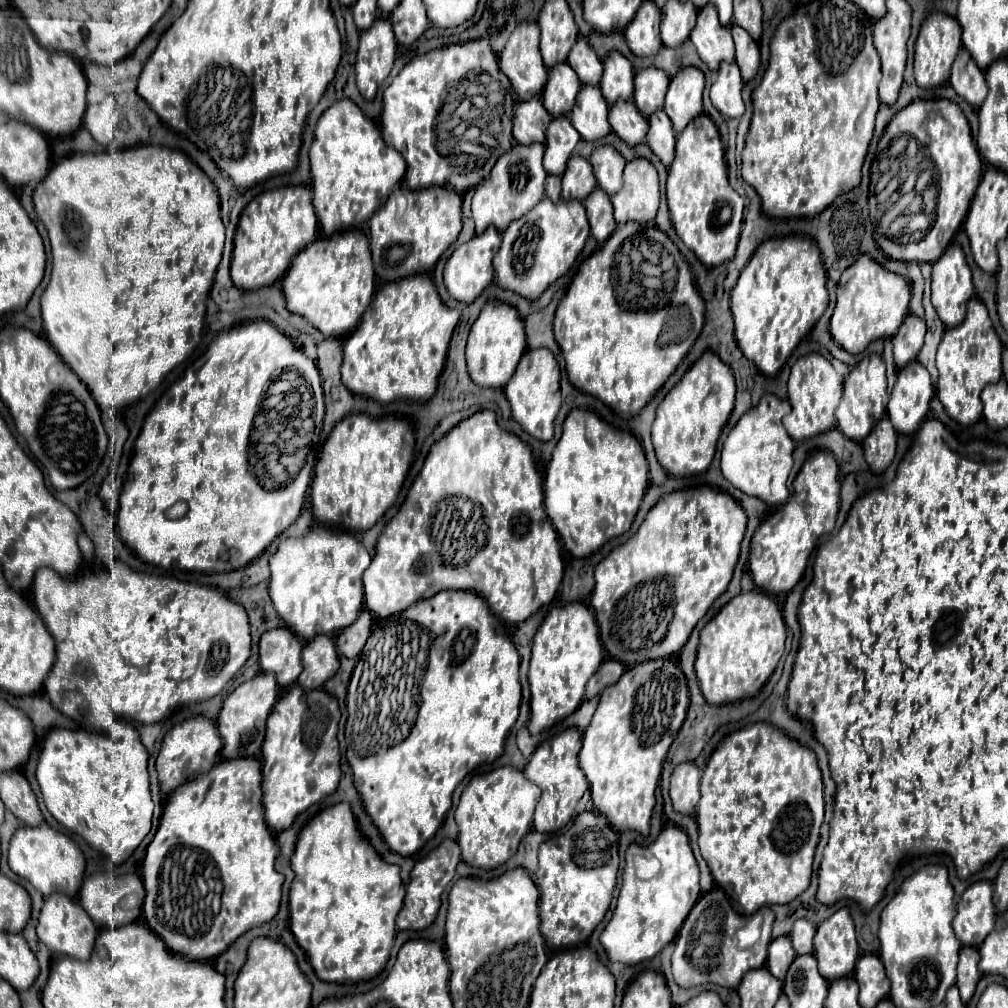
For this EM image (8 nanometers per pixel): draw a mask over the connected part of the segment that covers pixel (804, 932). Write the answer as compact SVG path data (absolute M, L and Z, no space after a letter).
M798 920L794 924L794 930L790 934L790 940L794 944L794 950L798 956L802 954L812 954L814 952L814 946L812 946L812 940L814 940L814 934L816 934L816 926L808 920Z

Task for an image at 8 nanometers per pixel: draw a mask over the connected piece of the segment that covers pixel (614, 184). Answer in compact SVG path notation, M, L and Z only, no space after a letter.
M600 146L592 154L590 164L594 168L598 188L602 188L608 196L616 194L622 188L622 170L626 162L612 146Z

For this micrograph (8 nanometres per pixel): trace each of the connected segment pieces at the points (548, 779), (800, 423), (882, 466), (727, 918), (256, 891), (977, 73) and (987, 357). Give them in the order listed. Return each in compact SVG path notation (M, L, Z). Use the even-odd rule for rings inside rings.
M568 728L562 734L546 740L542 746L538 746L538 750L532 754L528 766L524 768L526 778L542 788L542 798L534 812L534 830L536 832L544 834L544 832L556 832L556 830L564 828L570 822L582 794L588 790L588 780L578 766L580 746L582 746L580 732L576 728Z
M804 356L792 366L788 380L788 398L792 410L784 418L784 426L792 440L806 440L816 434L824 434L824 430L832 430L832 426L836 426L834 412L842 398L842 376L838 376L834 366L824 356Z
M884 416L874 426L874 430L862 440L862 448L864 448L868 466L876 474L882 474L892 464L894 452L896 452L896 432L894 432L888 416Z
M714 888L708 894L704 894L696 906L692 908L690 916L682 924L678 938L674 942L674 954L672 954L672 972L674 980L682 988L694 988L694 986L704 986L704 984L718 984L724 988L738 988L740 978L748 970L756 970L766 964L766 952L770 944L770 934L772 934L772 922L774 922L774 912L770 908L760 910L762 914L762 926L760 926L760 938L758 942L750 948L750 952L742 952L736 946L734 934L738 928L744 926L740 922L740 916L734 912L734 908L728 902L728 896L720 890Z
M254 758L218 762L208 774L182 784L166 802L154 840L144 858L144 918L148 928L182 958L210 962L224 954L244 932L270 922L280 904L284 876L274 868L278 846L264 822L262 772Z
M964 48L958 52L958 56L952 64L950 84L974 108L978 108L980 102L984 102L984 98L988 94L984 72L976 66L972 56Z
M972 298L968 302L968 312L962 324L944 332L936 354L936 366L940 372L936 396L942 402L946 414L964 428L976 424L982 418L980 392L984 386L1002 378L1002 342L992 328L986 306L978 298Z

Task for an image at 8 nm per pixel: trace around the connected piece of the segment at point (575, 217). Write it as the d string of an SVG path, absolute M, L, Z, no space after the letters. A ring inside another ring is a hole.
M548 198L540 200L520 220L512 220L502 234L502 246L492 260L496 284L530 302L538 300L548 286L552 286L574 266L588 236L590 224L582 202L562 200L554 204Z

